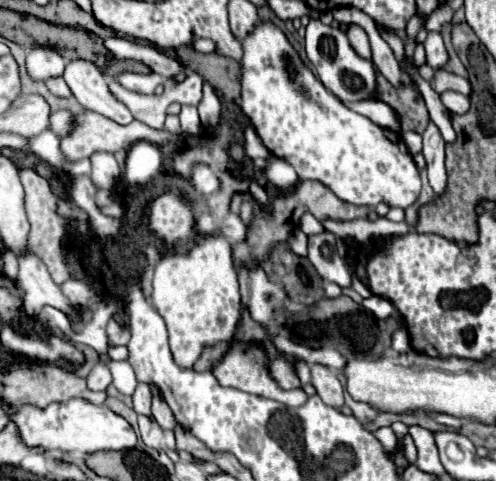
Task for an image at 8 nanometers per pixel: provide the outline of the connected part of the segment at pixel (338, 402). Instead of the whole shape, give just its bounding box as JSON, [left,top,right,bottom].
[312,364,344,408]

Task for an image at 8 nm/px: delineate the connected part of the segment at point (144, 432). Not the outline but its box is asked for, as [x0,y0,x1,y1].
[138,416,176,450]

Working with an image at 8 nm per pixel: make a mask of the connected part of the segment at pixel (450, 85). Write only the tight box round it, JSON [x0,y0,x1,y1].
[432,70,472,94]

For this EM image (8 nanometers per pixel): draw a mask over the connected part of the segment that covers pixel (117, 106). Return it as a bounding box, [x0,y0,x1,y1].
[64,60,132,126]

